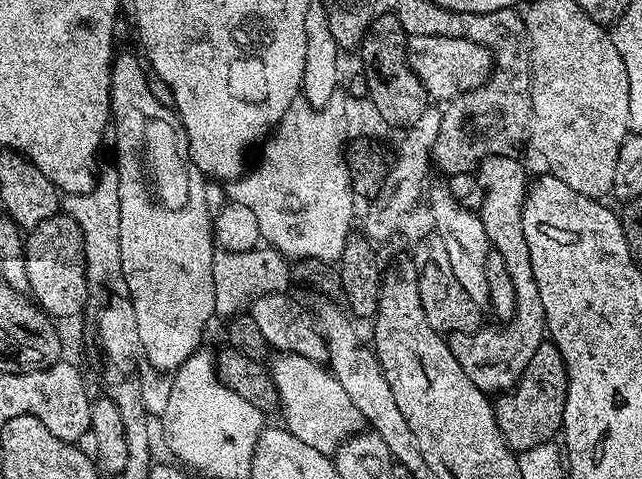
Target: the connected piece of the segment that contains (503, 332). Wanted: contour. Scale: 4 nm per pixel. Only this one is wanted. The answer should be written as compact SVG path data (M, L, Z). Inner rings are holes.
M485 156L478 164L478 175L480 177L480 185L484 191L482 198L482 206L478 210L478 215L482 226L486 226L486 238L489 245L498 254L502 254L502 262L506 262L510 278L514 282L514 290L516 291L516 313L512 315L511 320L507 321L503 326L496 326L500 328L488 328L488 326L481 327L477 333L454 332L447 337L448 345L451 348L451 353L454 358L458 358L458 366L462 366L462 370L466 370L466 378L470 378L470 382L474 382L474 386L478 386L478 390L489 394L500 394L505 390L511 390L516 387L516 383L520 381L520 376L526 370L526 366L530 362L530 358L534 358L534 354L538 350L538 346L545 343L546 340L546 325L544 323L544 311L542 310L542 297L538 295L538 282L534 282L534 270L530 266L530 250L526 250L526 234L522 234L522 210L524 209L524 195L528 193L530 187L530 176L524 173L524 168L519 164L519 159L516 156Z

